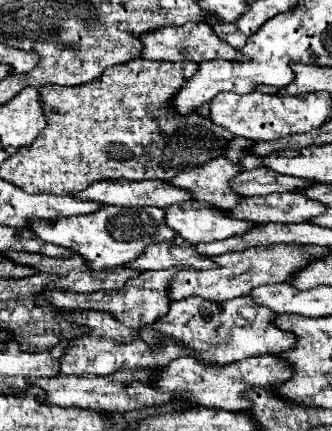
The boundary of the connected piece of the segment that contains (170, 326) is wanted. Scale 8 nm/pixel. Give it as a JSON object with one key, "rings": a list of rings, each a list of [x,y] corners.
{"rings":[[[250,296],[226,300],[226,302],[210,302],[200,298],[188,298],[180,302],[172,302],[172,308],[166,316],[156,320],[156,324],[146,326],[140,332],[150,344],[154,338],[154,330],[166,332],[168,338],[174,338],[188,348],[194,348],[194,356],[202,360],[214,360],[214,364],[228,364],[234,360],[242,360],[248,356],[260,354],[280,354],[296,348],[298,338],[292,332],[284,332],[274,324],[276,312],[266,306],[258,306]]]}

